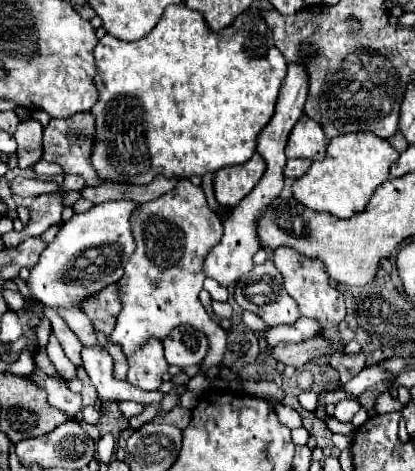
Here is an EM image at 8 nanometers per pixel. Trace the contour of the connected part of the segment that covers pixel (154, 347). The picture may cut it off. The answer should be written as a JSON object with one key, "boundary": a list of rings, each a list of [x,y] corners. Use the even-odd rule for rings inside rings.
{"boundary":[[[148,339],[134,355],[128,357],[128,381],[140,389],[160,389],[162,375],[168,371],[162,341]]]}

